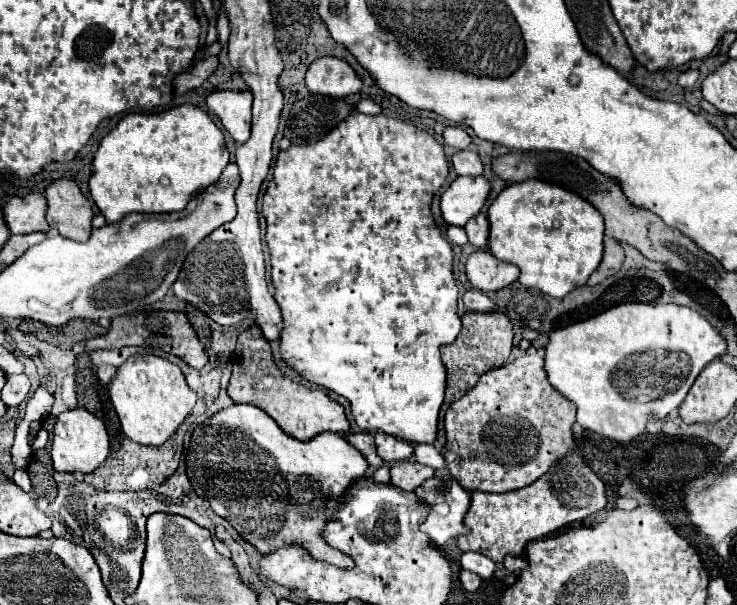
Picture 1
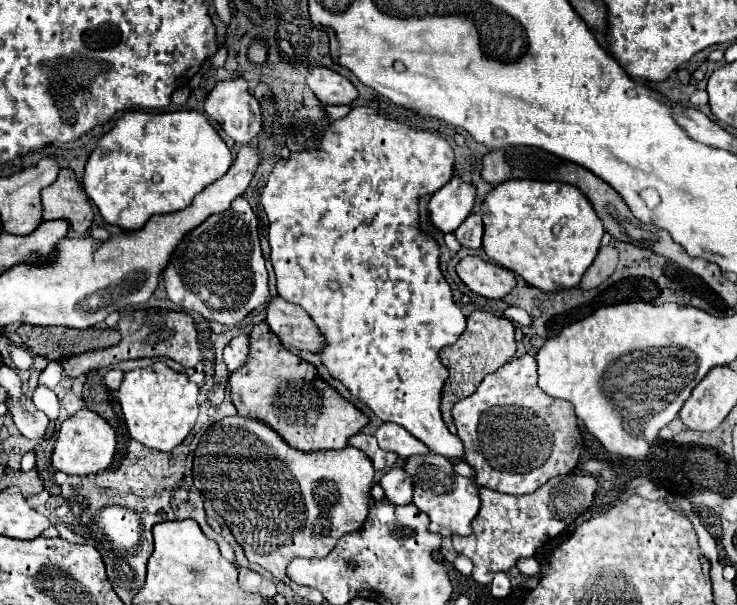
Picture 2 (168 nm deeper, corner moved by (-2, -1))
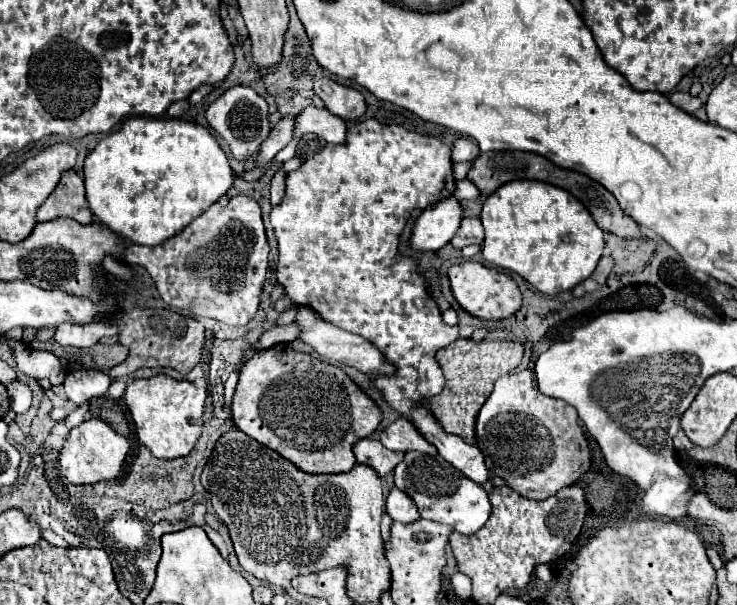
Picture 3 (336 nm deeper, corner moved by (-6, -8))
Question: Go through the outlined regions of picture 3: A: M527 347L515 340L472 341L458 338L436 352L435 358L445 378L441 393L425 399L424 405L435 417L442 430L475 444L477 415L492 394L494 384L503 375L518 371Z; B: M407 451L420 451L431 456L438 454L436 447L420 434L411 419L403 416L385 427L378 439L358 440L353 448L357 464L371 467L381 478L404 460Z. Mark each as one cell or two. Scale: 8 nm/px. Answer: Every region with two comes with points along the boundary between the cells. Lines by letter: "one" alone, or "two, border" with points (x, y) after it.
A: one
B: two, border (379, 438), (388, 448), (401, 451), (404, 454)

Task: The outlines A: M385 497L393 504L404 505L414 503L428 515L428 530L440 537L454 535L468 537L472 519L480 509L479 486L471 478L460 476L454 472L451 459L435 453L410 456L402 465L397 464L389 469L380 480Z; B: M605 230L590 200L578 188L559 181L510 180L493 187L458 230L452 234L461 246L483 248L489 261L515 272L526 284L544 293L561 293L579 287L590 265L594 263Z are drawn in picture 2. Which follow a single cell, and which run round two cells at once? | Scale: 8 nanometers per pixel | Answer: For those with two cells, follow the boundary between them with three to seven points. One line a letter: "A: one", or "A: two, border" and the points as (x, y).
A: two, border (402, 465), (412, 476), (412, 502)
B: two, border (477, 210), (483, 226), (481, 246)

